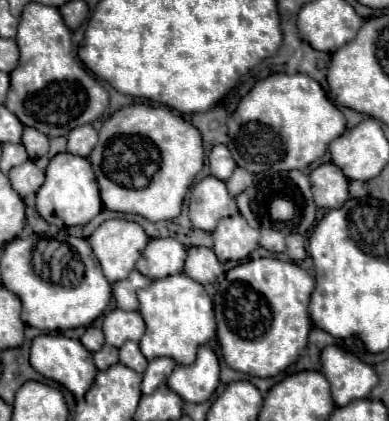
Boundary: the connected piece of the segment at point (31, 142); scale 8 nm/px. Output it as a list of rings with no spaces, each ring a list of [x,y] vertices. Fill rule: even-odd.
[[[24,127],[24,133],[22,133],[22,145],[26,147],[30,159],[38,159],[38,157],[44,157],[50,149],[50,141],[46,135],[42,135],[38,129],[34,127]]]

